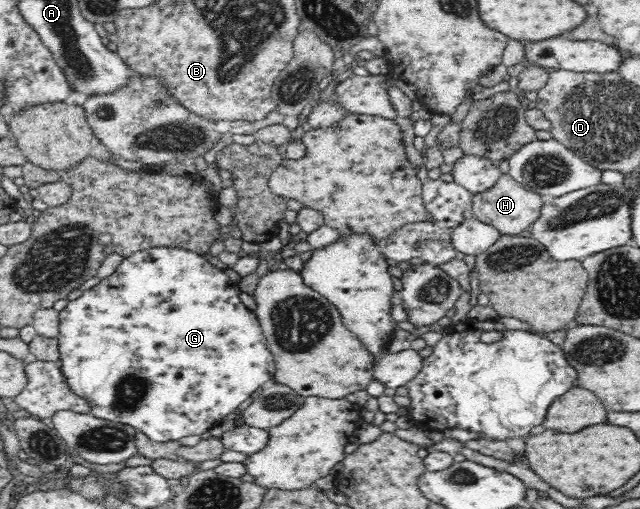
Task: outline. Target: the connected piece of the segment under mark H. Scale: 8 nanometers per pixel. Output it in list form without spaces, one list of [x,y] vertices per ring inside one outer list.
[[[501,174],[500,179],[486,191],[473,194],[473,219],[492,226],[500,234],[514,236],[528,230],[541,215],[545,199],[527,186],[518,183],[509,174]]]

